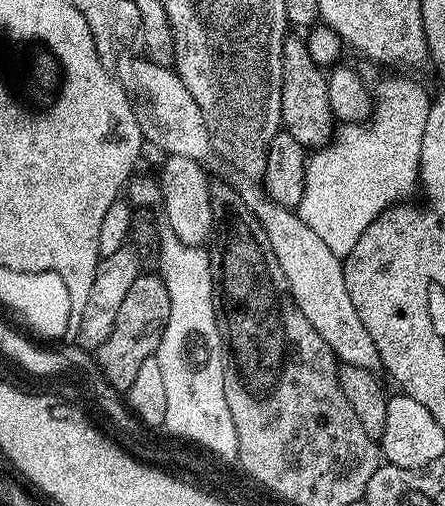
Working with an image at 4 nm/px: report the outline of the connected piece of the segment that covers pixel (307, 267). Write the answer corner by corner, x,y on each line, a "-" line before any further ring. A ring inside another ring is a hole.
254,183
241,186
240,192
244,203
256,215
256,219
264,227
268,235
268,243
272,243
272,251
276,251
276,259
280,259
280,271
284,271
284,279
288,279
288,287
292,291
292,299
300,311
304,311
304,319
312,323
312,328
324,343
333,351
342,365
364,367
377,370
382,364
380,351
368,335
368,327
360,315
356,315
356,306
348,295
348,286
344,283
342,270
343,258
337,257
332,247
293,208
277,205
275,201
264,196
263,190

